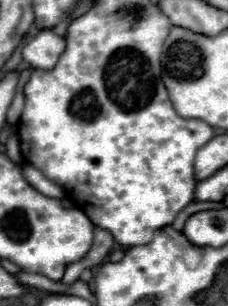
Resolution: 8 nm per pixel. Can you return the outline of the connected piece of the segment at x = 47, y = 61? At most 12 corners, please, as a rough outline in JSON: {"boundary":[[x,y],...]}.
{"boundary":[[40,30],[22,58],[40,70],[52,70],[64,52],[64,38]]}

